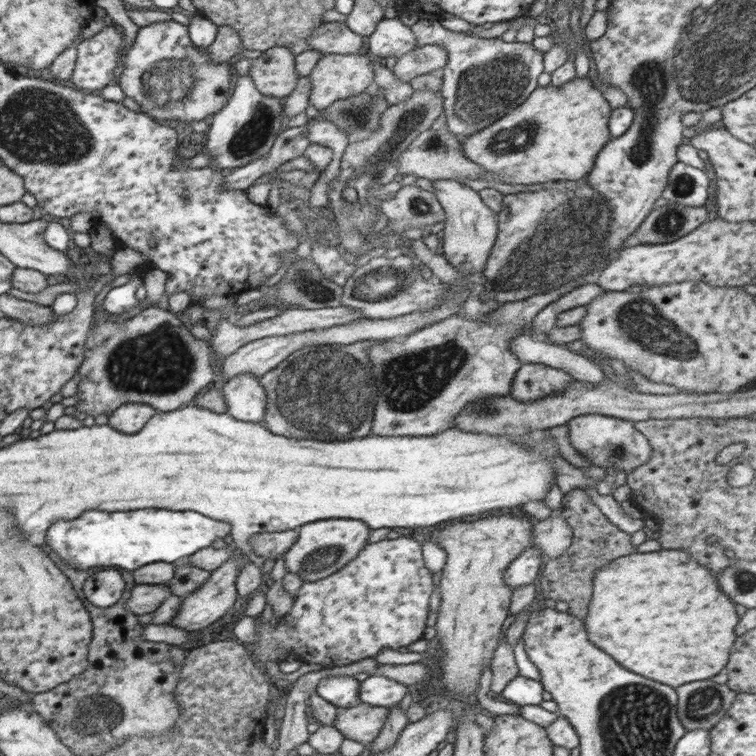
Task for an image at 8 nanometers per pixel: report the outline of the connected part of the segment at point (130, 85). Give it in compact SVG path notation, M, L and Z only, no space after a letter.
M175 21L158 22L140 27L124 59L124 69L118 79L126 97L133 98L144 114L154 119L179 120L187 123L200 121L225 107L232 94L235 72L233 61L210 62L208 48L197 47L189 38L189 28Z

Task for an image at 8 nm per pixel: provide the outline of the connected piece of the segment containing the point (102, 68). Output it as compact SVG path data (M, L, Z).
M102 7L96 8L95 22L105 24L92 38L77 46L77 59L72 82L81 90L95 91L110 84L116 68L116 52L120 46L120 34L107 26L108 15Z

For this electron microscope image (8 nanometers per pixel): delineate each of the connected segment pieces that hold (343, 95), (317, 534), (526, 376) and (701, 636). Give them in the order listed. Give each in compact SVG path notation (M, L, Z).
M325 54L320 57L314 69L309 74L311 90L309 103L318 111L330 106L338 100L346 100L352 96L366 92L369 87L374 87L373 56L356 54Z
M318 520L308 524L303 524L300 527L300 532L296 542L292 547L283 554L286 564L286 571L291 574L296 574L302 578L304 582L317 582L336 572L340 571L343 566L346 566L356 555L368 544L368 534L372 529L365 522L360 520Z
M524 363L512 379L510 395L519 401L536 401L546 395L564 391L572 380L574 378L564 370Z
M687 551L634 552L615 558L595 574L592 598L584 618L588 640L608 652L618 664L672 688L694 680L708 680L726 666L736 640L734 628L738 624L738 614L730 598L722 596L716 576L712 576L708 568L698 566Z

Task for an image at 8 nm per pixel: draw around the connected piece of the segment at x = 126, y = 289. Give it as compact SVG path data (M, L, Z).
M131 276L130 280L122 286L111 289L103 302L105 310L112 314L124 314L132 310L141 310L146 306L143 301L136 298L136 289L142 285L140 276Z

